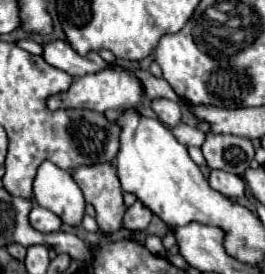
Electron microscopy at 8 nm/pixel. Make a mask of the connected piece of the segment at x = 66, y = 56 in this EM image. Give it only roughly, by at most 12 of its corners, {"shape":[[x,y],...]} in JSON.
{"shape":[[60,39],[42,45],[52,67],[82,77],[112,67],[92,51],[82,57]]}

